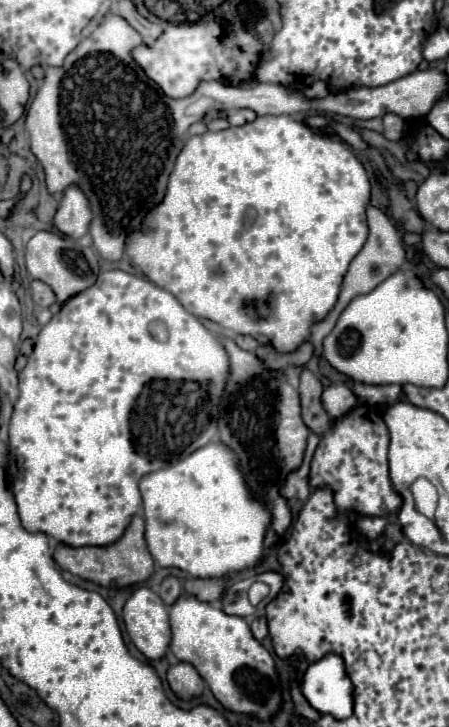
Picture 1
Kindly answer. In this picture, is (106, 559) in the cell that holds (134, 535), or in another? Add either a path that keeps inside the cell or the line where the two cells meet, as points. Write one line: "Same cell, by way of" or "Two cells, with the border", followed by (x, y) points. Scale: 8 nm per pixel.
Same cell, by way of (118, 546)

